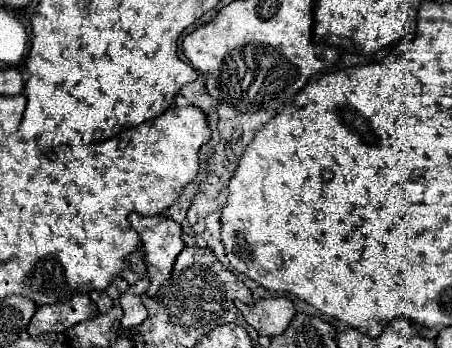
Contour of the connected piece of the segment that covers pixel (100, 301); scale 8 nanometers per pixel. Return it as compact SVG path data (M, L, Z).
M91 291L89 293L89 297L97 303L97 307L99 307L99 313L103 315L103 313L107 313L109 309L111 309L111 305L113 305L113 301L105 295L105 291Z

